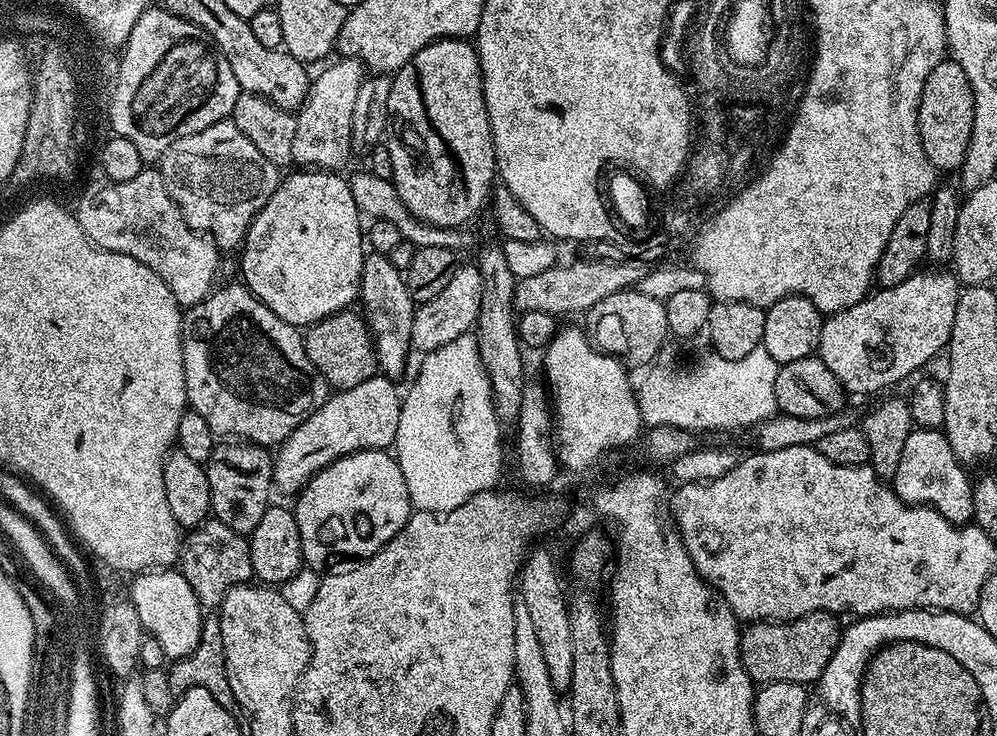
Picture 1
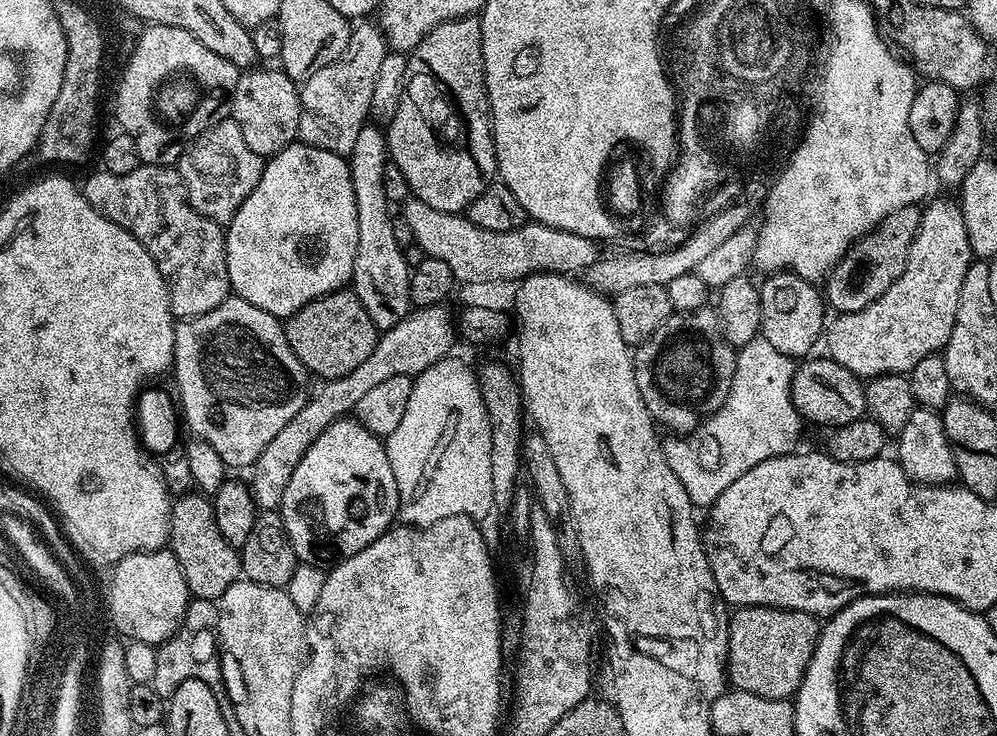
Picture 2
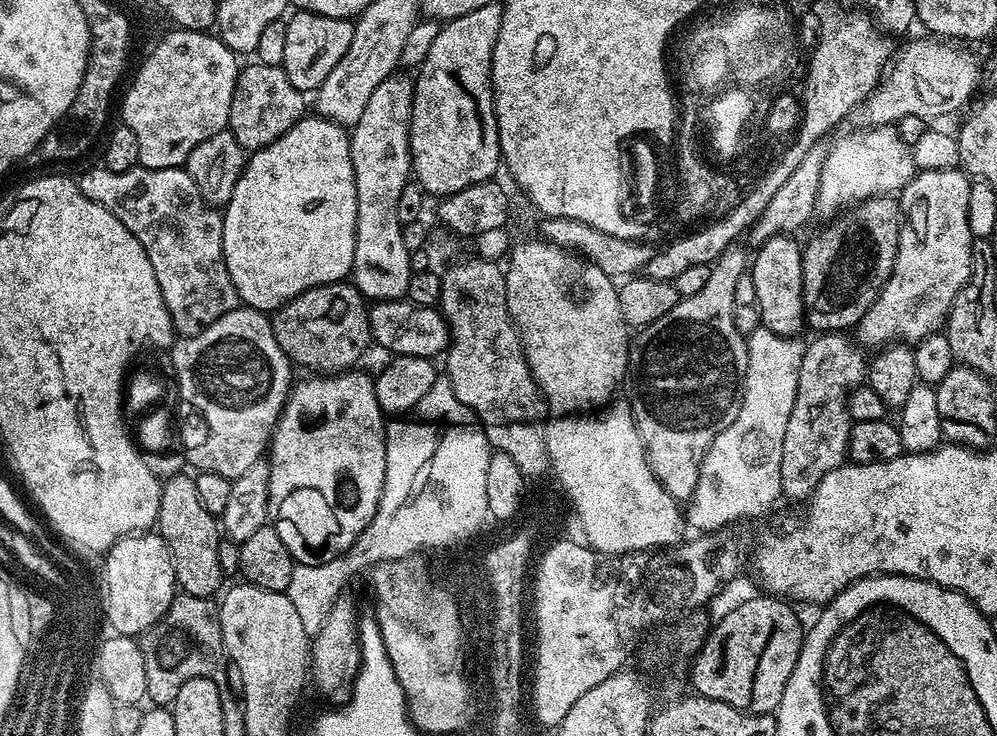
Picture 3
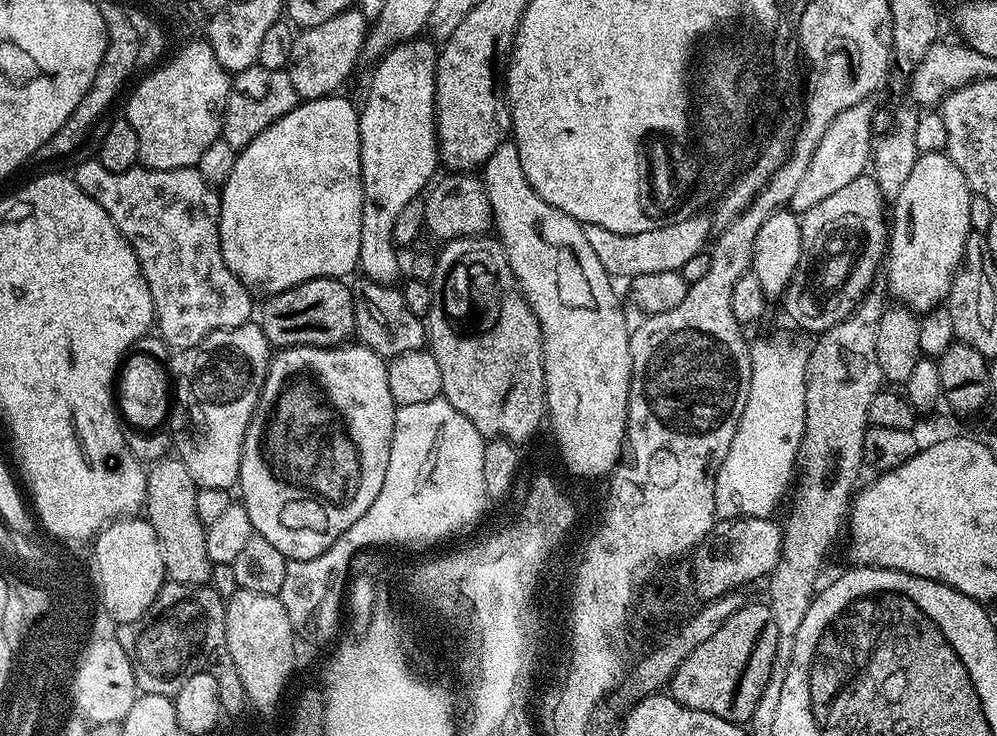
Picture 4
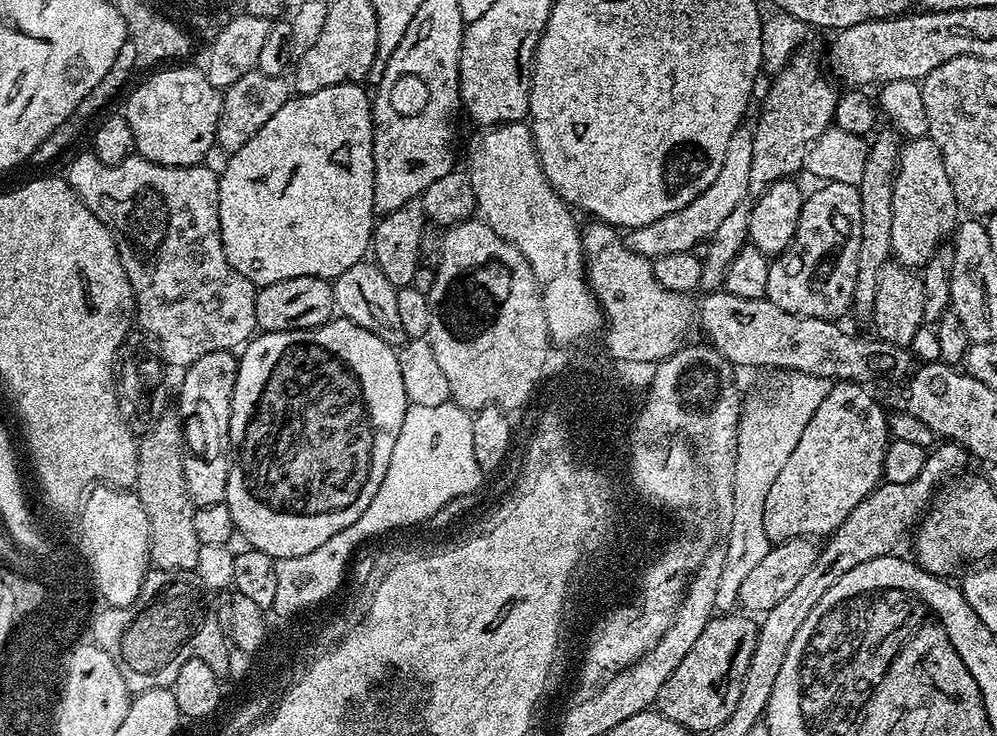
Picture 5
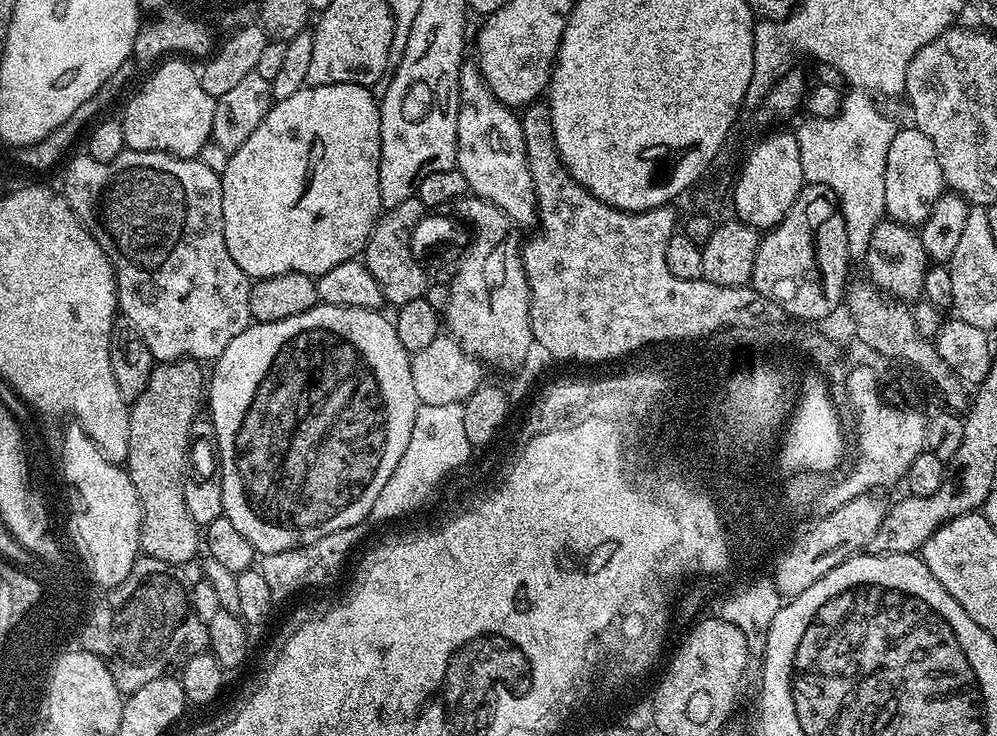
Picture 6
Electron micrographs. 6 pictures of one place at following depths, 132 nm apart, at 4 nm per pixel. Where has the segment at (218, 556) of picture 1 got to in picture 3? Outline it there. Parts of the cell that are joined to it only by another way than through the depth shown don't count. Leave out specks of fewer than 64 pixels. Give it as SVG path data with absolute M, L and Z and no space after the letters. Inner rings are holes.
M191 475L169 476L163 481L156 524L159 536L167 542L172 554L177 585L190 596L211 597L212 592L219 593L222 573L218 562L218 546L222 532L217 517L212 516L206 506L202 506L202 498L198 498L198 486Z

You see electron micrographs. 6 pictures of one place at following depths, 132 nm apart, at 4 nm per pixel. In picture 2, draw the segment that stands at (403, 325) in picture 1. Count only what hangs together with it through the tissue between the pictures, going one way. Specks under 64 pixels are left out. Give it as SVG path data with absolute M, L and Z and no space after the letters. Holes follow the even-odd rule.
M365 126L358 134L358 142L354 142L354 150L350 157L352 169L352 185L354 186L354 202L358 210L358 250L354 254L354 270L350 281L351 291L366 306L366 314L374 322L378 330L398 326L409 314L410 301L408 299L408 277L410 269L404 260L404 250L398 246L394 238L394 216L390 214L390 205L382 186L382 170L390 162L388 142L385 133L376 126Z

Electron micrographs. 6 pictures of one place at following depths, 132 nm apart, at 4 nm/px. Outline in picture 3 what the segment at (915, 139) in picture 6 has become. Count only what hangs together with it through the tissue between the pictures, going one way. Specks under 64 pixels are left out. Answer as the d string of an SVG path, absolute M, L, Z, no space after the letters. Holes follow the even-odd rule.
M957 167L917 171L912 181L899 193L901 222L898 254L894 258L894 270L884 283L884 289L878 294L868 313L860 320L858 340L861 345L888 346L893 342L915 342L945 327L954 298L972 273L974 237L967 218L970 190L969 177Z

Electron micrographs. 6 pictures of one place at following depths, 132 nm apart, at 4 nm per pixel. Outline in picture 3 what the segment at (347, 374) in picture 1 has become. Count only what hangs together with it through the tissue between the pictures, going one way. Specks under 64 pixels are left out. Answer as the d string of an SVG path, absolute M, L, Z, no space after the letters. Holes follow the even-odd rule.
M341 282L339 284L323 284L314 286L302 294L298 294L292 300L287 300L281 308L275 309L271 313L272 329L274 338L278 338L278 346L292 361L293 365L300 364L304 370L311 370L316 374L335 374L347 372L355 369L356 364L364 356L368 344L373 343L370 322L368 321L369 305L366 297L356 289L356 285L351 282Z

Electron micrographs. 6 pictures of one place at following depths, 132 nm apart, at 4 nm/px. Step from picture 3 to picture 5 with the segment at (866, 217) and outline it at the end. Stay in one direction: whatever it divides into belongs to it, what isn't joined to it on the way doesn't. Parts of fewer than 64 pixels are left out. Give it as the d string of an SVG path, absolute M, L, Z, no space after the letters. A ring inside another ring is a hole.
M830 180L816 187L820 188L809 191L804 197L792 243L768 265L770 278L766 278L766 299L790 314L836 322L847 308L849 311L853 307L852 295L858 282L858 250L862 246L862 202L860 189L855 184Z

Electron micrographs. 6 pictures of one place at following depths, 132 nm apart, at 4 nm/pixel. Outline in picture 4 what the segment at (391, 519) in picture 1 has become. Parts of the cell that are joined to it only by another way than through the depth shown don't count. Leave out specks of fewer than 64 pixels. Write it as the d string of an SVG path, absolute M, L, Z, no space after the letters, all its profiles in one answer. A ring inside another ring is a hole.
M364 344L279 349L268 367L240 459L239 499L250 514L253 533L278 546L289 560L309 560L324 553L378 498L390 462L397 407L390 394L385 357Z

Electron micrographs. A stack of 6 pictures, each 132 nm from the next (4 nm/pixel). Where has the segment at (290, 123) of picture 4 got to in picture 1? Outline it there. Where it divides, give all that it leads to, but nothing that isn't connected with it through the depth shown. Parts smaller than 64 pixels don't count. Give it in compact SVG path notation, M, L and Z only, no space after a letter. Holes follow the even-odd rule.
M292 170L281 179L279 186L274 190L274 194L270 198L270 202L266 202L266 206L262 206L262 210L256 215L252 224L248 228L248 232L244 235L244 242L239 249L240 252L240 276L245 288L249 288L252 294L266 305L270 310L274 310L274 314L278 314L278 318L282 318L287 324L295 324L297 326L311 326L317 324L322 318L333 316L335 312L345 311L349 307L351 300L355 301L360 294L360 279L362 278L362 266L364 265L364 257L366 255L366 236L362 231L362 217L358 206L354 202L354 194L352 193L351 183L343 175L335 172L322 172L319 170Z

